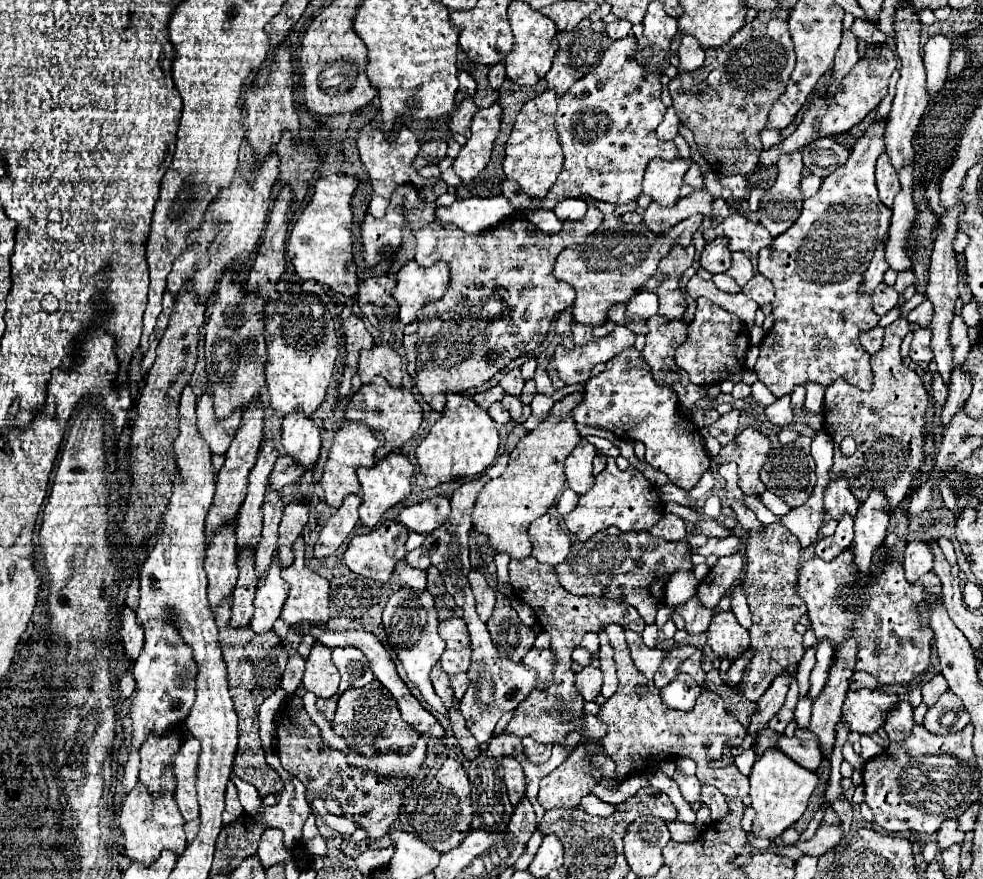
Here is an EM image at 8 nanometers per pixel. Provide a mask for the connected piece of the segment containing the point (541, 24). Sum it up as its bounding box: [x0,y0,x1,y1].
[504,1,558,87]

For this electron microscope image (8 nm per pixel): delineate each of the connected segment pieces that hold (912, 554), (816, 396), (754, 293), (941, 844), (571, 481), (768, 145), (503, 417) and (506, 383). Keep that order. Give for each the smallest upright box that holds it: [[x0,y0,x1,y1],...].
[[904,541,932,581],[806,383,824,413],[742,273,774,305],[936,819,964,851],[564,439,596,495],[760,129,784,149],[488,401,510,425],[498,367,524,395]]

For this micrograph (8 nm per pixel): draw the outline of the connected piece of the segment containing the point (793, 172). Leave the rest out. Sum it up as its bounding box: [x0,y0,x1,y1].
[758,151,804,237]

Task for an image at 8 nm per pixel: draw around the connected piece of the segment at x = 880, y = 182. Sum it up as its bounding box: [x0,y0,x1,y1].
[876,153,900,207]

